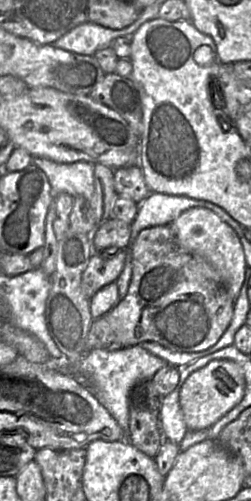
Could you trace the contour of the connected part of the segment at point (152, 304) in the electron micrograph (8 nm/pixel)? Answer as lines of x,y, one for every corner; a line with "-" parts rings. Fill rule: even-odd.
168,224
148,227
139,232
132,245
132,279
127,294
118,302
117,305
102,317
107,320
118,340
124,347
139,345
145,341
152,341
178,352
200,352
213,346
223,335
231,321
234,303
235,300
229,295
225,287
217,279
217,273
213,267
204,259
186,250
180,244
171,224

